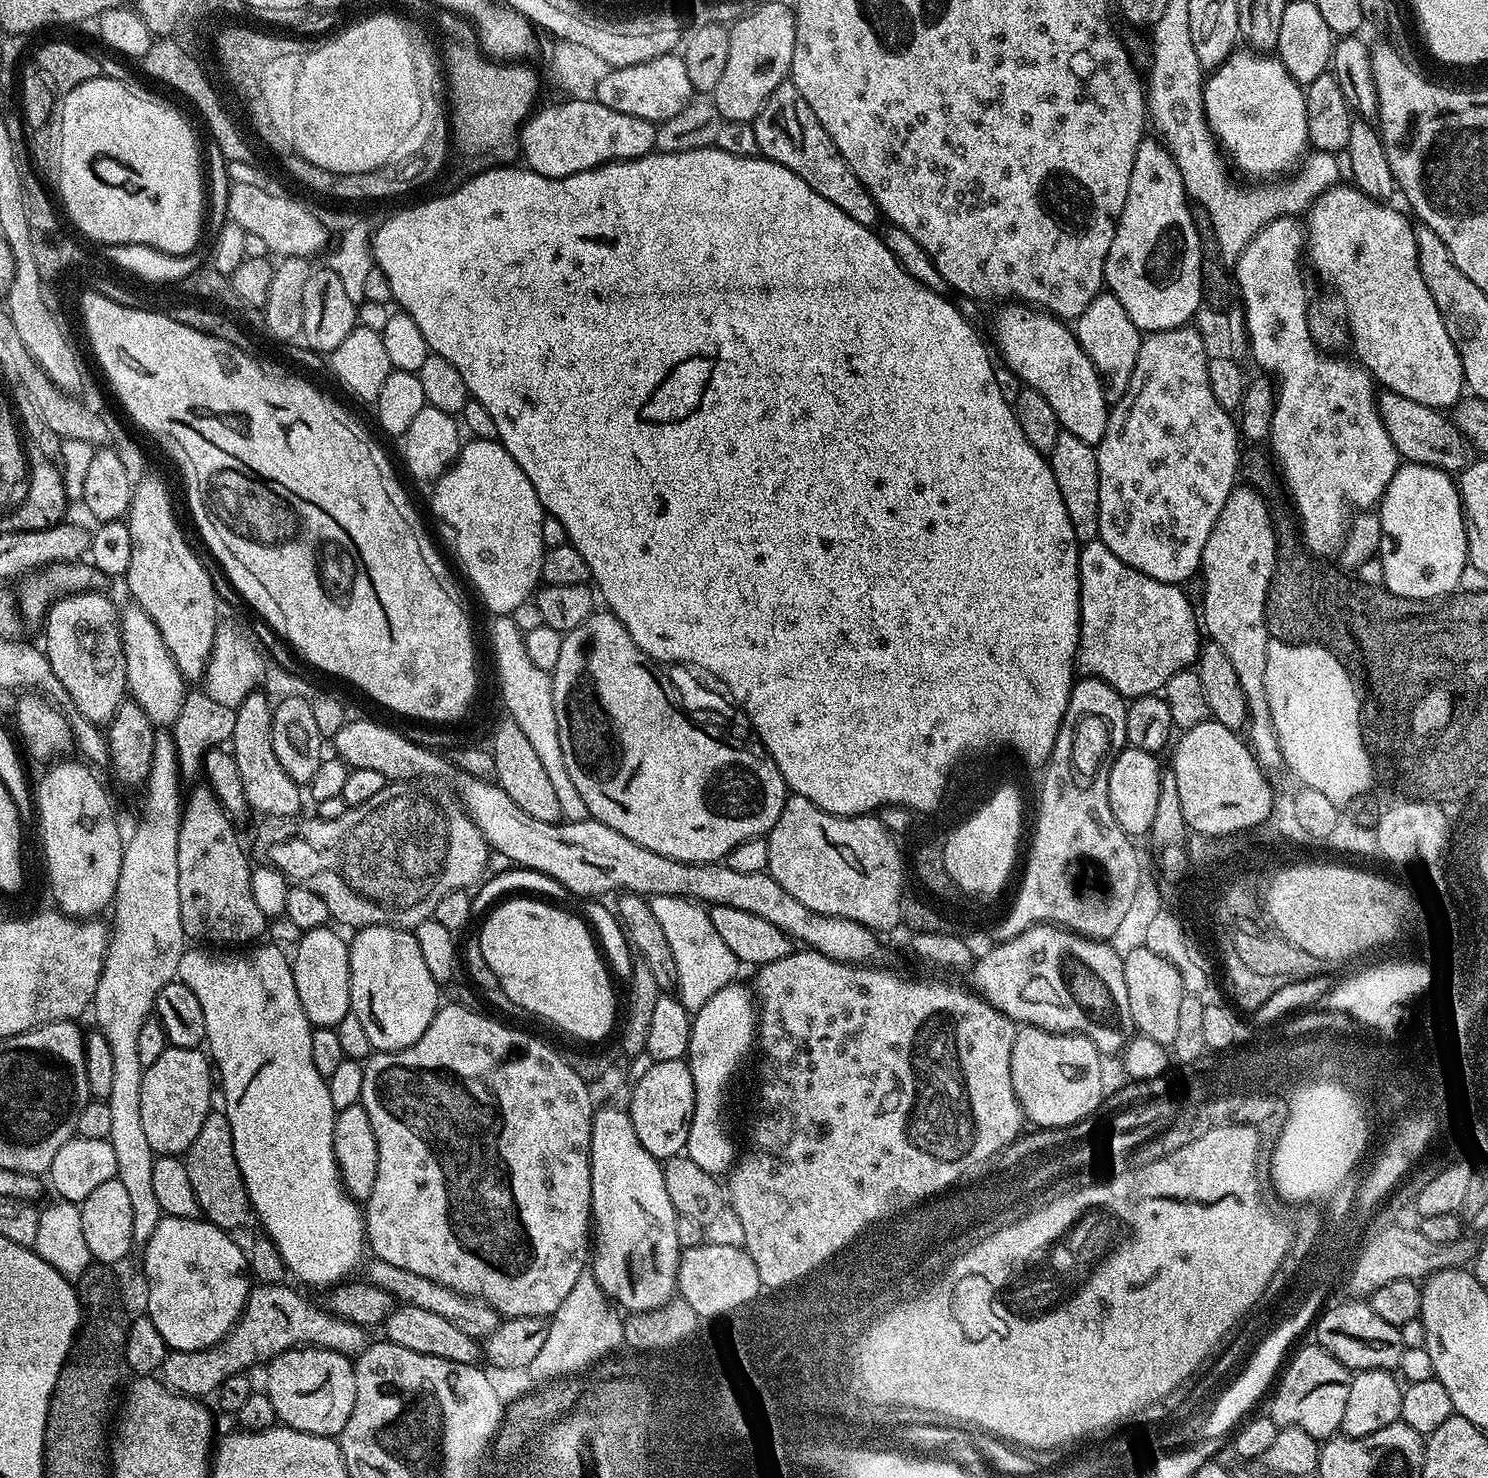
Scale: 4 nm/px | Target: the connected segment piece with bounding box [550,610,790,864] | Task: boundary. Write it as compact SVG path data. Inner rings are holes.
M607 610L593 611L592 615L572 632L564 636L562 654L558 654L558 666L552 669L552 693L554 694L554 718L558 718L558 742L562 746L562 759L566 761L566 774L570 774L570 782L582 794L582 802L586 802L589 817L606 826L610 830L618 830L630 842L638 842L638 846L646 846L654 854L662 854L666 858L674 858L683 864L714 864L723 861L742 842L767 837L768 832L778 822L778 814L782 814L782 806L790 795L778 766L767 755L757 750L731 745L722 736L717 736L700 728L684 713L677 703L672 684L667 675L655 672L654 661L645 654L630 638L626 626L618 622L618 618Z

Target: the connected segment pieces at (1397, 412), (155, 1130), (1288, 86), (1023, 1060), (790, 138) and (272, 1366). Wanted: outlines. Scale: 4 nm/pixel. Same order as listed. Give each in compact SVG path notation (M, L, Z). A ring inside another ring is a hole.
M1381 391L1378 396L1380 421L1386 426L1401 457L1413 464L1425 464L1441 468L1449 474L1459 474L1470 463L1470 445L1468 439L1456 429L1455 423L1448 420L1443 411L1427 408L1410 398L1402 398L1396 392Z
M169 1047L158 1062L147 1065L142 1078L142 1127L156 1156L180 1156L198 1138L202 1122L213 1111L214 1068L200 1048Z
M1233 50L1207 77L1204 85L1204 116L1231 167L1248 176L1257 176L1260 179L1257 181L1264 182L1267 181L1264 180L1267 176L1280 176L1288 171L1291 173L1305 159L1310 148L1306 98L1302 85L1290 75L1275 55L1261 54L1255 50L1240 51Z
M1021 1027L1016 1034L1016 1041L1010 1054L1010 1074L1014 1094L1020 1100L1024 1115L1032 1120L1040 1130L1064 1130L1067 1124L1079 1125L1082 1118L1101 1111L1106 1095L1104 1072L1100 1069L1102 1053L1090 1042L1090 1038L1079 1036L1077 1032L1047 1032L1041 1028Z
M781 86L776 89L776 93L768 99L767 105L758 113L755 120L751 121L754 134L758 134L759 155L763 159L778 162L794 174L798 174L798 178L802 178L802 182L806 182L810 190L834 202L834 206L850 214L854 222L875 229L876 220L879 221L881 215L876 203L872 201L872 196L862 186L854 170L850 170L846 158L842 158L838 146L834 146L830 134L824 132L821 124L809 122L804 132L800 129L800 108L802 112L798 89L791 86Z
M301 1346L291 1348L275 1356L267 1365L268 1385L266 1391L270 1402L274 1402L276 1419L283 1427L293 1428L306 1434L339 1437L341 1430L350 1422L350 1410L354 1410L354 1364L349 1357L329 1348Z

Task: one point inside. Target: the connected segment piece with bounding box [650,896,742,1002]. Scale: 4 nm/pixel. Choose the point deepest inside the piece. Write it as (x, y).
(705, 965)

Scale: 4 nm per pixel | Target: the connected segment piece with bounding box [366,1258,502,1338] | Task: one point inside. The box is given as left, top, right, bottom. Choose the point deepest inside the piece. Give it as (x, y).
(473, 1316)

